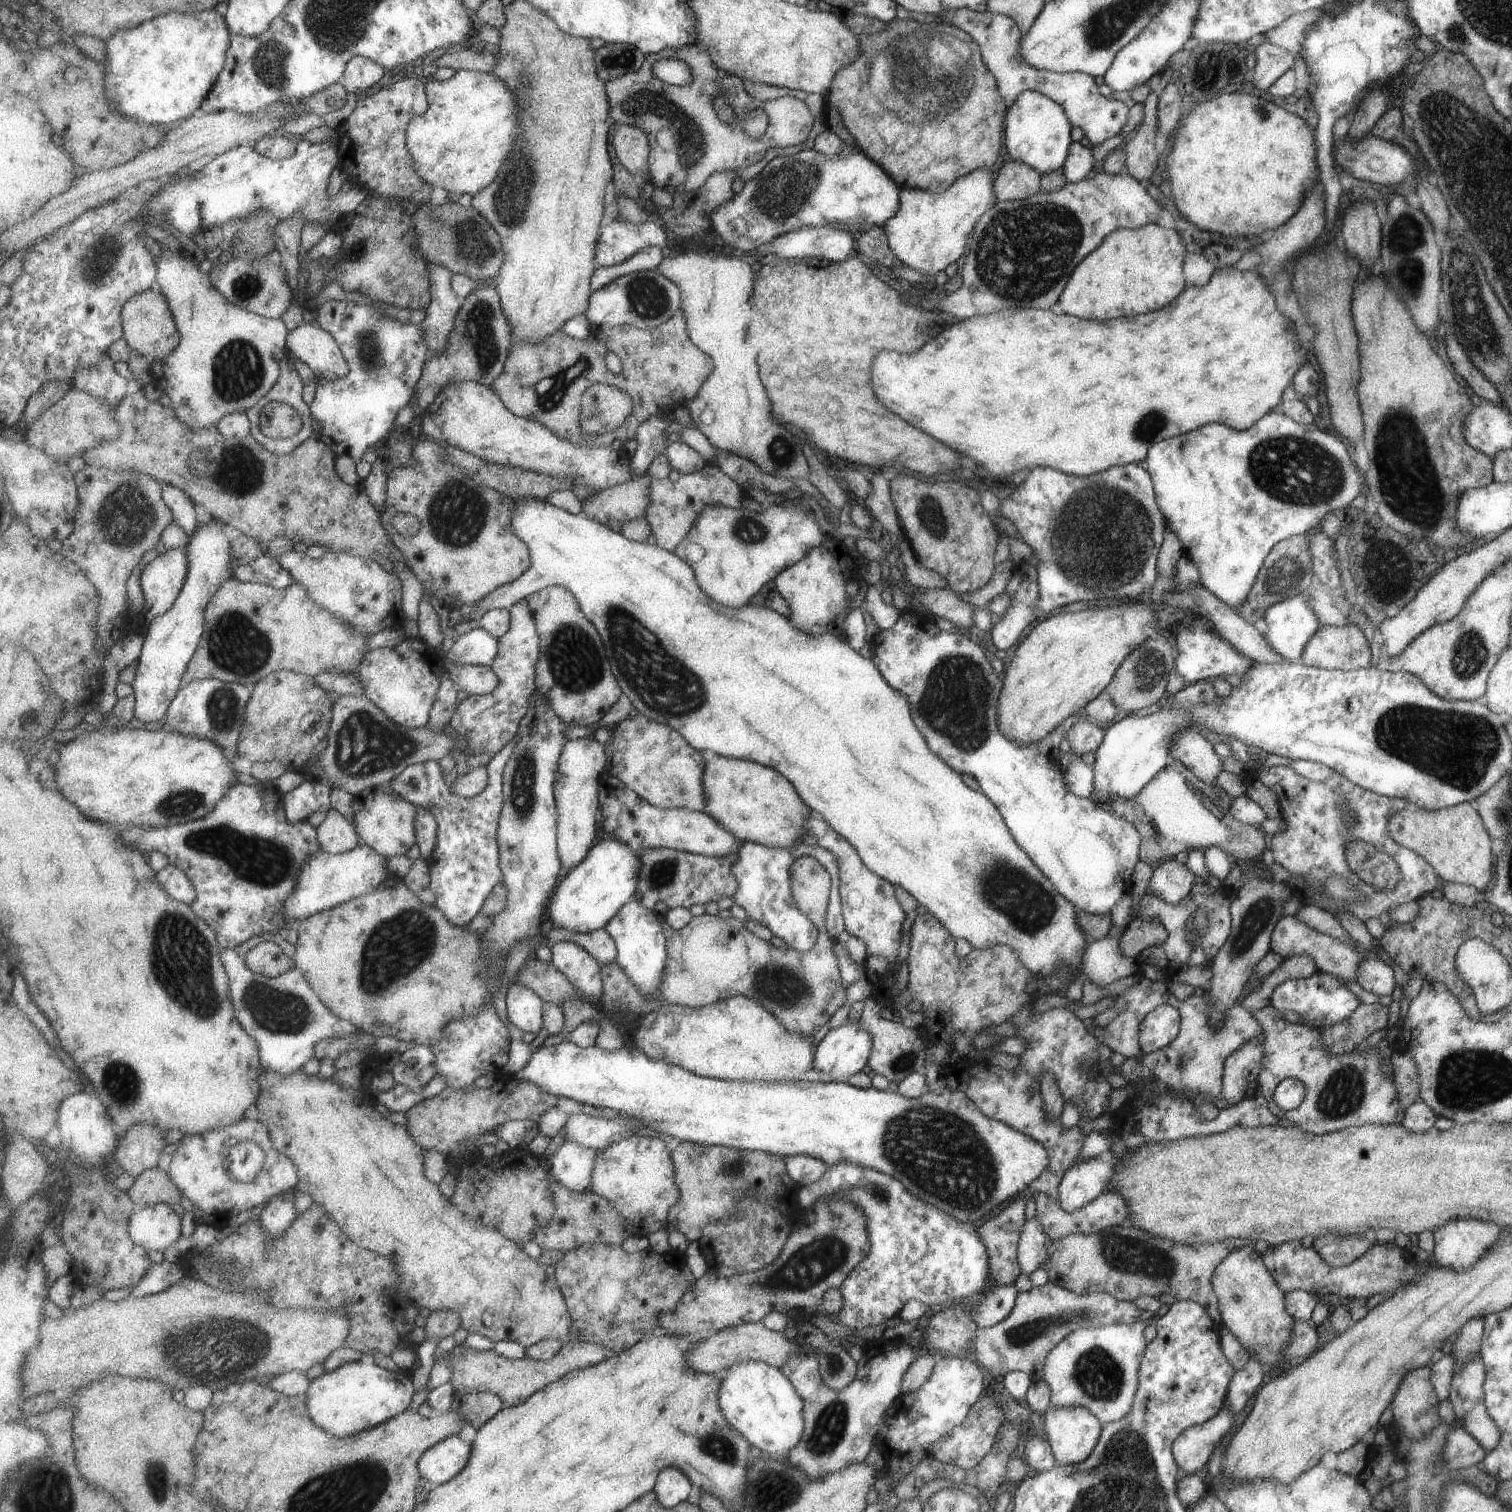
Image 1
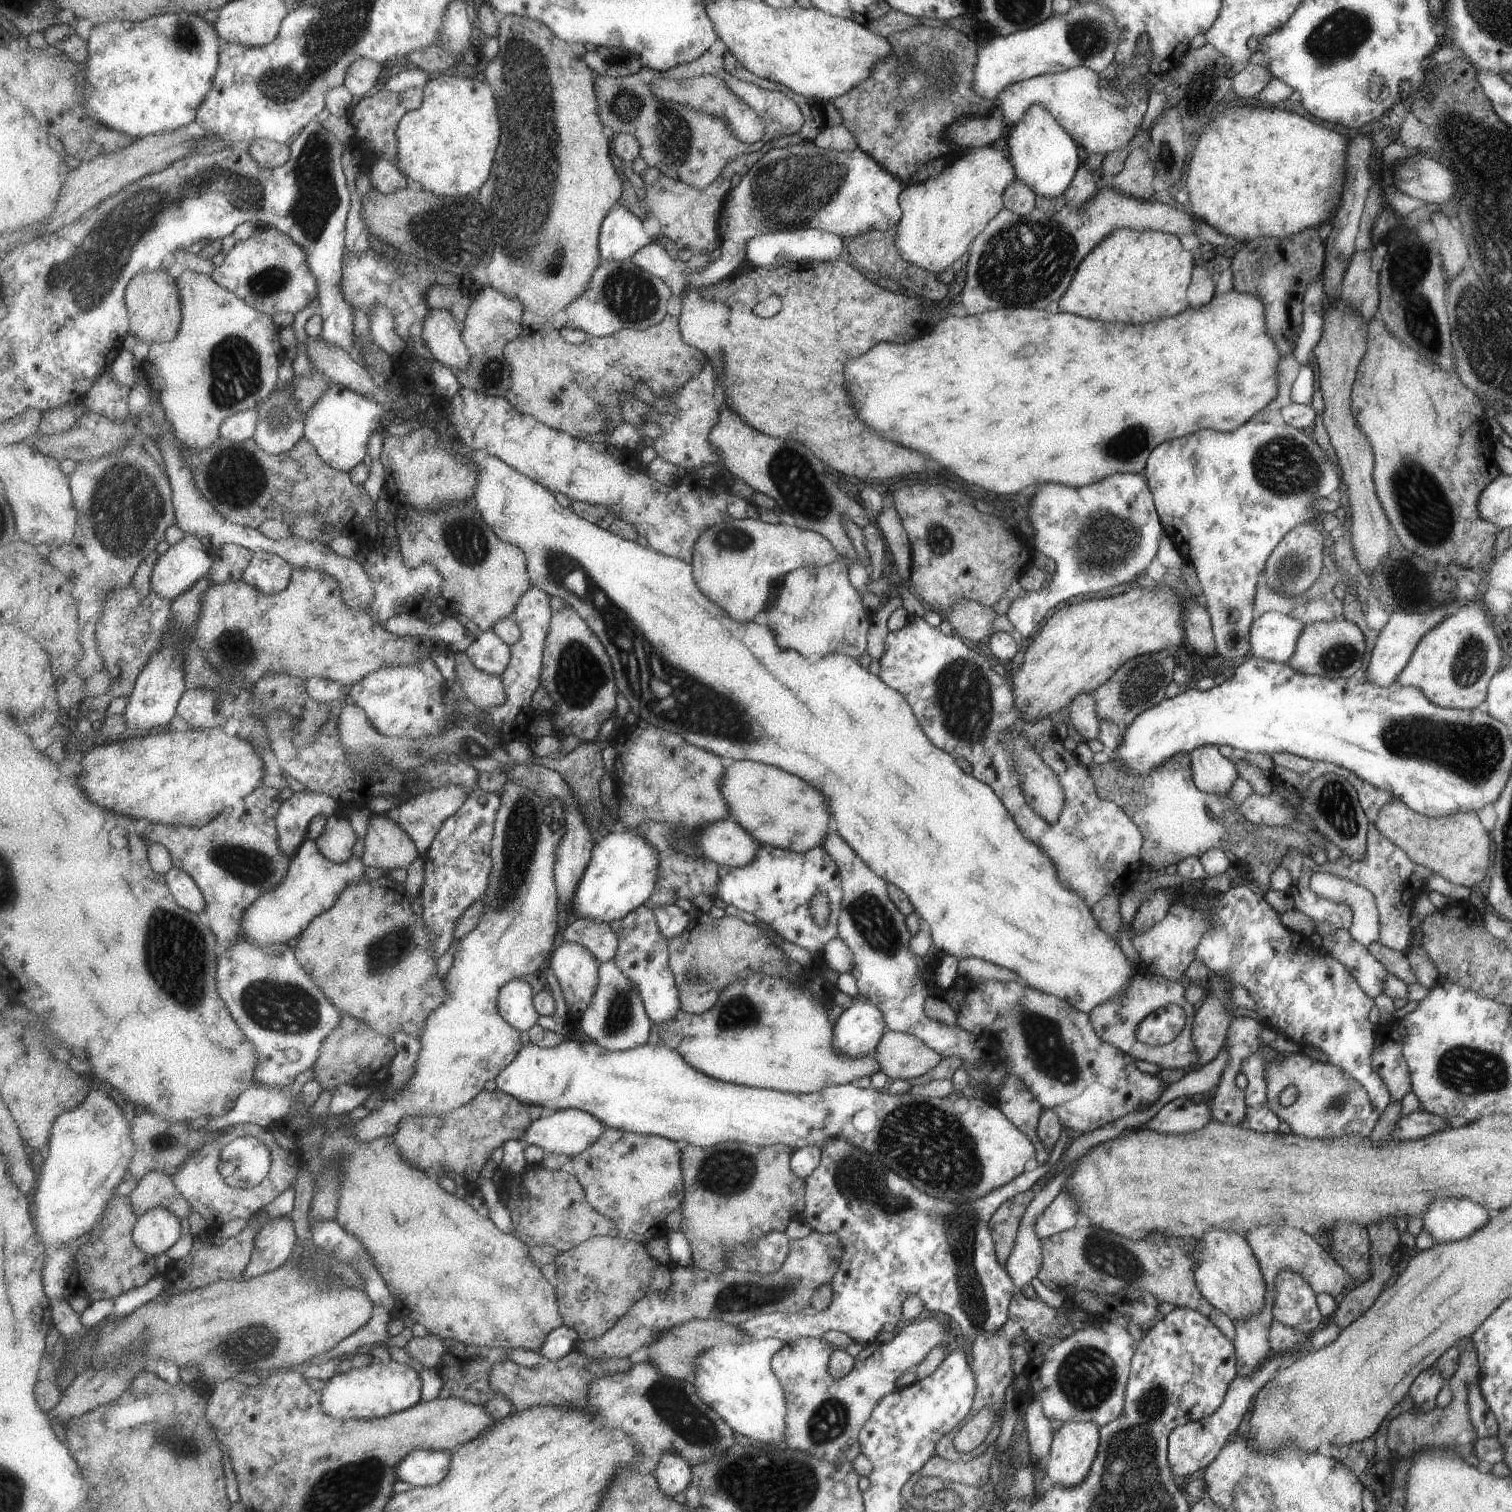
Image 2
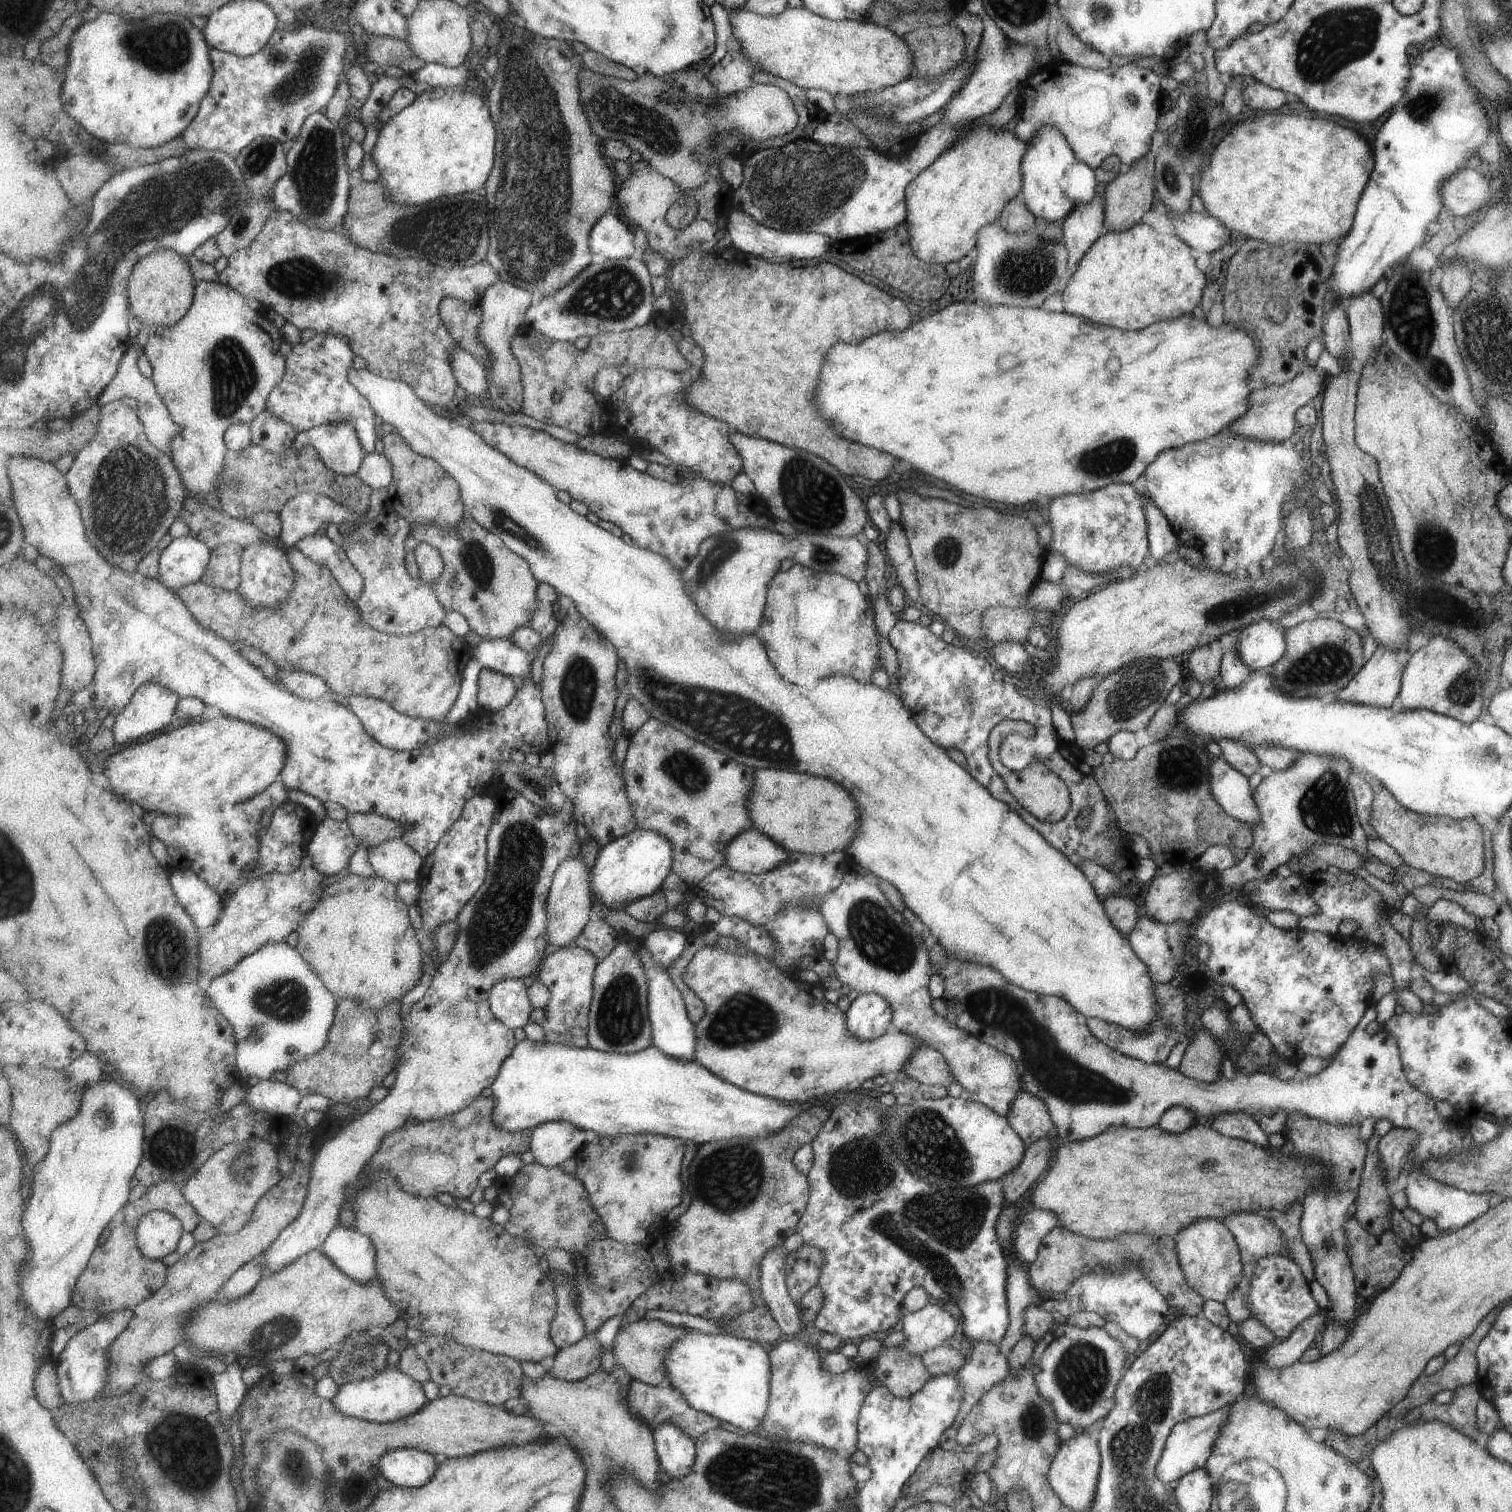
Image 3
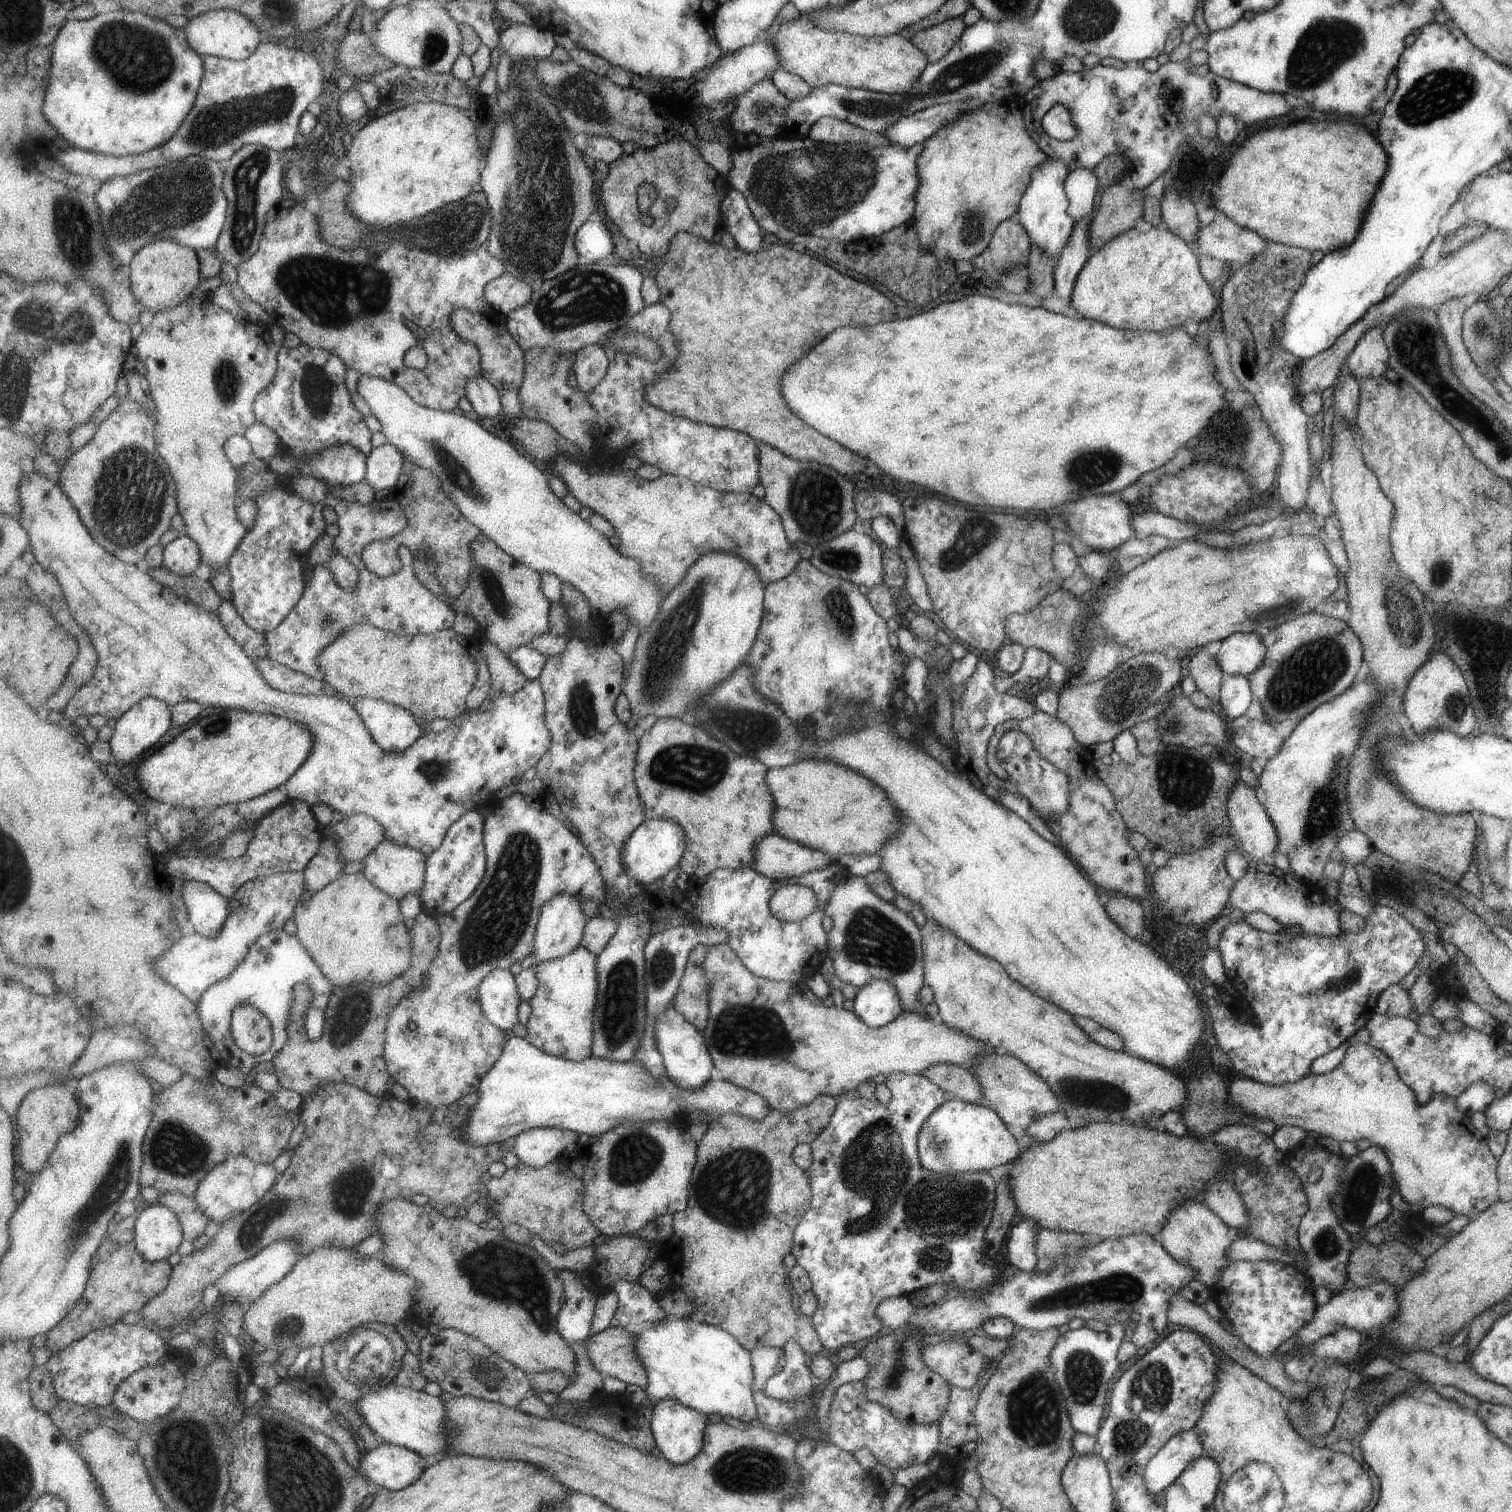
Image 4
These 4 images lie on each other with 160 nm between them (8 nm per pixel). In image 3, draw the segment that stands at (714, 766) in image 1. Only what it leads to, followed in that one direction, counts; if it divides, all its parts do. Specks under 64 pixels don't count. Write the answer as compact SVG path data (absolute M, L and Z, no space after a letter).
M759 769L747 798L747 810L754 828L769 835L789 853L824 855L841 851L855 837L860 816L849 792L839 784L797 771Z

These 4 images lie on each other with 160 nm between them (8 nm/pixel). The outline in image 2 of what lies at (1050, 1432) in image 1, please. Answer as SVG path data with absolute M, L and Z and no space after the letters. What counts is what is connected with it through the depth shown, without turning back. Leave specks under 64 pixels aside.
M1063 1421L1056 1424L1053 1433L1050 1451L1045 1458L1045 1480L1053 1485L1072 1487L1079 1485L1088 1474L1091 1464L1099 1448L1099 1427L1094 1422Z

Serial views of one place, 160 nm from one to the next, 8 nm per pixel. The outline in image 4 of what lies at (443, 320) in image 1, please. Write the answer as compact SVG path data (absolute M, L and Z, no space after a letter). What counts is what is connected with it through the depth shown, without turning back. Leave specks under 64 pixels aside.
M482 374L469 382L466 397L474 411L485 418L493 418L504 410L502 396L497 387Z

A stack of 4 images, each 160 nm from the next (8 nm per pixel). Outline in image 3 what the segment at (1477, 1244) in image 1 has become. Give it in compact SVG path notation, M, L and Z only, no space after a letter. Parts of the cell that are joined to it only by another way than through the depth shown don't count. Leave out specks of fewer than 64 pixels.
M950 954L945 955L947 963L937 973L942 979L944 978L942 999L946 1004L945 1018L966 1033L980 1039L982 1043L1013 1058L1020 1076L1021 1090L1040 1098L1045 1103L1056 1125L1056 1134L1061 1140L1065 1140L1065 1143L1088 1139L1105 1129L1118 1126L1146 1129L1156 1125L1164 1110L1172 1108L1173 1105L1190 1110L1200 1122L1204 1121L1206 1116L1215 1118L1219 1113L1237 1111L1247 1113L1255 1120L1261 1113L1268 1115L1283 1111L1286 1116L1289 1113L1303 1113L1309 1118L1336 1125L1359 1124L1367 1117L1373 1117L1377 1121L1387 1118L1391 1120L1392 1127L1413 1129L1416 1132L1416 1142L1410 1153L1412 1164L1404 1188L1409 1207L1421 1214L1423 1219L1434 1221L1442 1232L1451 1232L1468 1225L1489 1208L1489 1199L1493 1195L1469 1193L1451 1185L1447 1186L1424 1174L1423 1168L1429 1161L1435 1161L1439 1157L1445 1158L1447 1154L1452 1157L1457 1153L1464 1153L1467 1149L1476 1149L1477 1144L1471 1142L1468 1133L1475 1118L1469 1118L1469 1112L1465 1114L1461 1104L1452 1104L1451 1116L1441 1118L1435 1110L1436 1100L1428 1098L1426 1094L1417 1090L1406 1078L1403 1064L1400 1062L1396 1038L1386 1033L1383 1028L1370 1036L1365 1032L1365 1024L1361 1022L1361 1026L1357 1026L1357 1034L1353 1034L1353 1038L1345 1041L1327 1066L1314 1075L1301 1074L1297 1070L1289 1080L1285 1081L1267 1073L1241 1075L1236 1072L1233 1080L1221 1078L1204 1083L1182 1075L1177 1068L1170 1069L1161 1063L1144 1063L1113 1050L1088 1030L1087 1018L1075 1012L1061 998L1025 992L1014 984L1009 984L1009 981L993 967L976 965L956 959Z

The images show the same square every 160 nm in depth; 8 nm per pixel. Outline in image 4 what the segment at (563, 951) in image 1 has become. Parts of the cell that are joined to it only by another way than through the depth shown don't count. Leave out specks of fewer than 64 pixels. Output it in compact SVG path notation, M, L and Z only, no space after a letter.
M581 945L567 956L536 964L540 985L537 994L529 1001L532 1008L529 1022L527 1022L529 1034L526 1039L529 1042L549 1054L572 1061L582 1061L592 1055L595 1034L594 1016L600 986L597 961L598 955Z

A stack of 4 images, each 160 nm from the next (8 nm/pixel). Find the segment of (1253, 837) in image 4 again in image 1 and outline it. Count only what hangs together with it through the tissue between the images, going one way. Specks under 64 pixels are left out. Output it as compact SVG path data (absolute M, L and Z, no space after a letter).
M1183 730L1169 748L1170 760L1177 759L1192 773L1206 783L1221 771L1220 758L1215 755L1212 744L1199 731Z

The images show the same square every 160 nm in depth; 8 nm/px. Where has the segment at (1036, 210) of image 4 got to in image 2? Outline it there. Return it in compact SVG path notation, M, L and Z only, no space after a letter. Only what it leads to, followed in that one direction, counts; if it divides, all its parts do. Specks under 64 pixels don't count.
M1040 104L1029 106L1021 120L1008 128L1008 155L1017 179L1029 185L1037 197L1059 197L1067 190L1082 161L1079 147L1071 135Z

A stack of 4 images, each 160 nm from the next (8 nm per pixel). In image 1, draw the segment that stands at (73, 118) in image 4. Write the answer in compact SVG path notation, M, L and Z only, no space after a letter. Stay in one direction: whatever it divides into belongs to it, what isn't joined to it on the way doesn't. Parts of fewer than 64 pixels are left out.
M214 9L192 15L171 12L149 20L135 30L119 30L107 46L108 59L103 63L106 66L106 98L116 106L119 114L123 113L141 124L170 127L177 121L199 114L203 101L225 68L232 35L226 15Z

